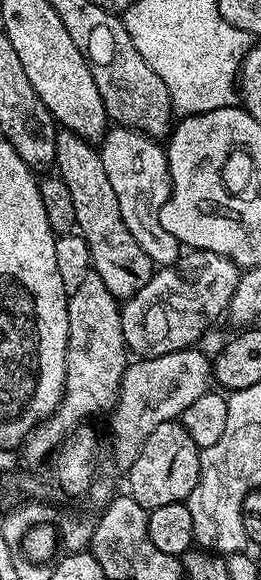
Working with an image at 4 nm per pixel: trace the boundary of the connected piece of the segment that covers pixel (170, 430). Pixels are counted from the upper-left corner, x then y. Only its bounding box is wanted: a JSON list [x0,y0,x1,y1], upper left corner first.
[126,420,200,511]

